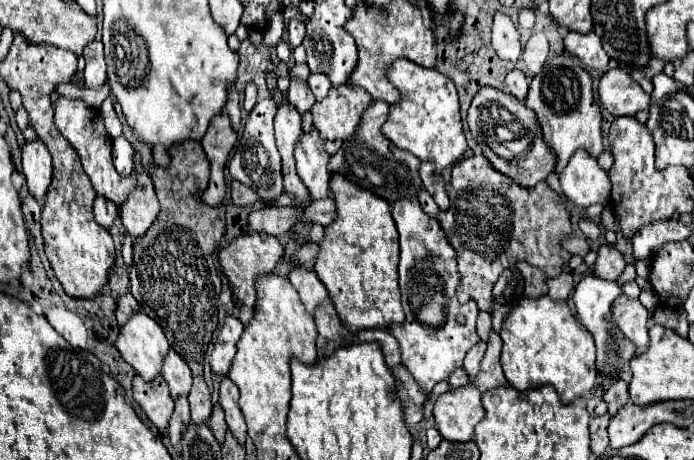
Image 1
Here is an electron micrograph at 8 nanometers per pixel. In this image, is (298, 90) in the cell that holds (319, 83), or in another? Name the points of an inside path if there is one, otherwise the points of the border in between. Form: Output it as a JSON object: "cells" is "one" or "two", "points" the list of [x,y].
{"cells":"two","points":[[307,82],[310,86],[310,91],[313,91],[313,94],[315,95],[316,101]]}

